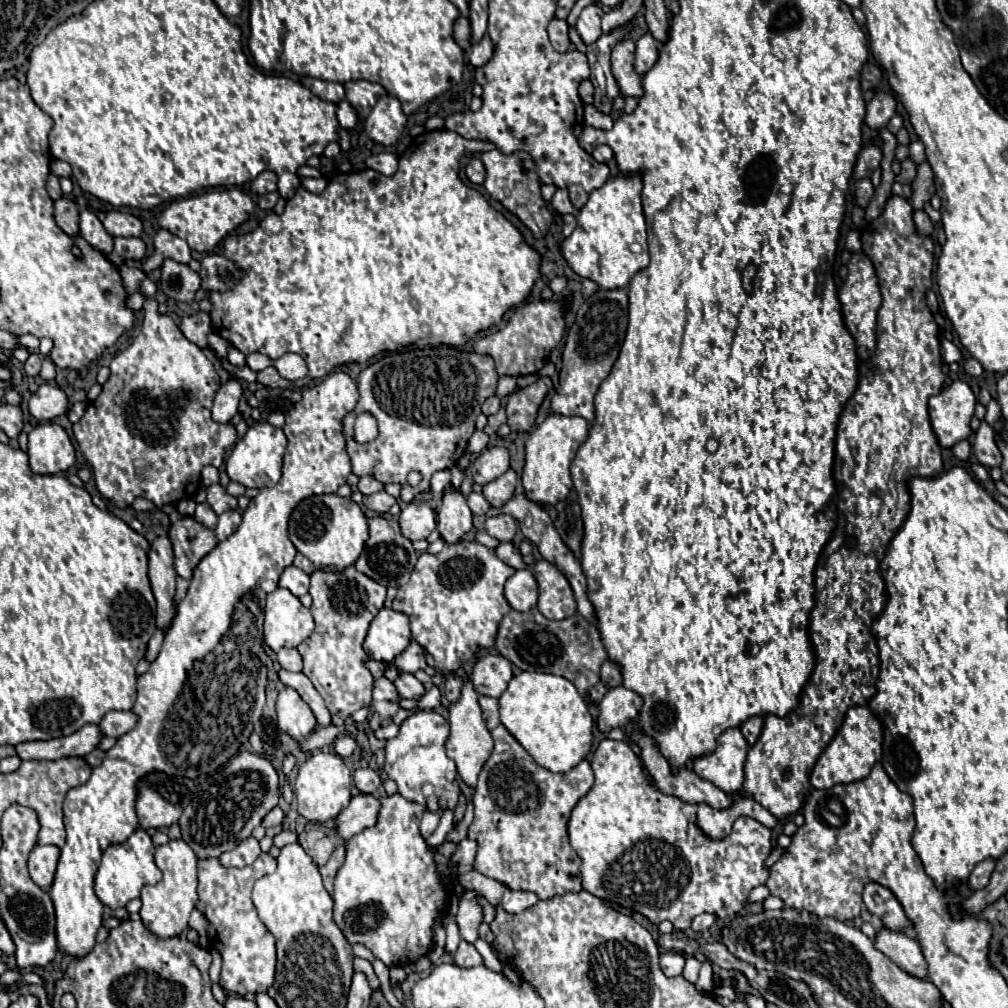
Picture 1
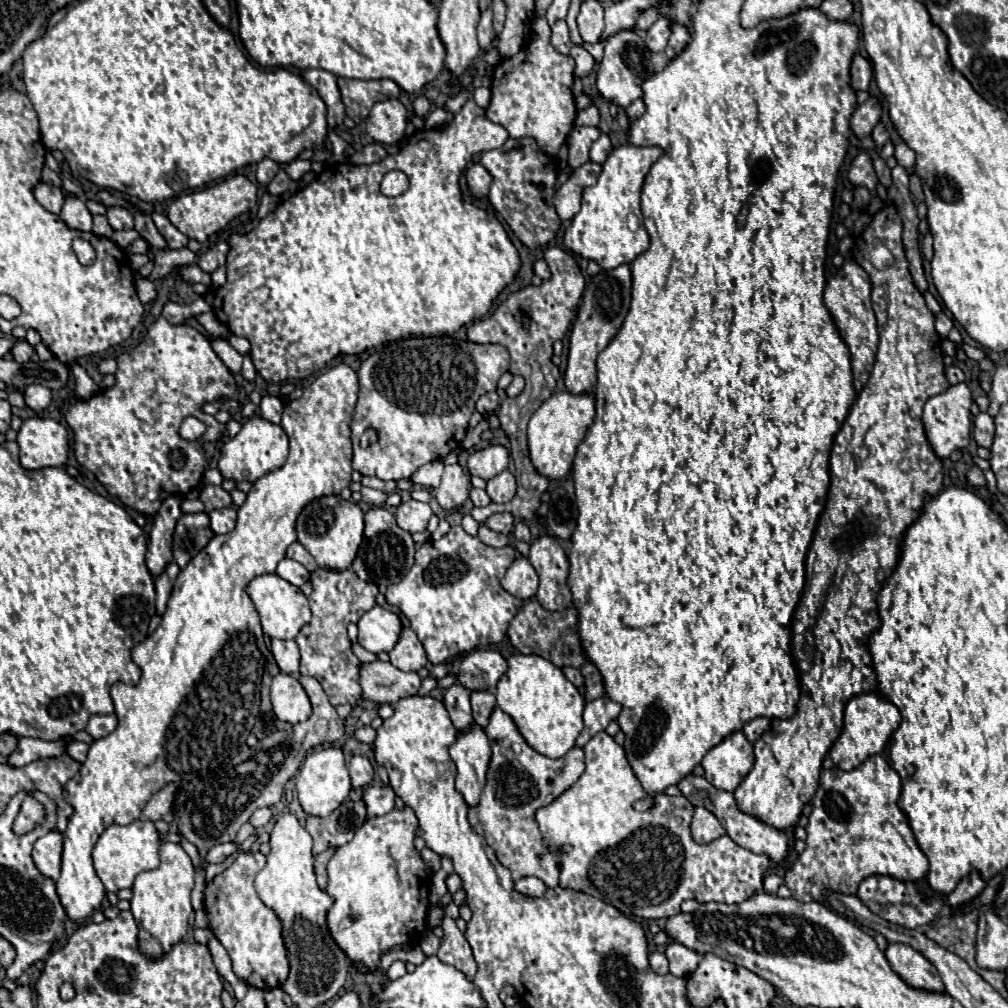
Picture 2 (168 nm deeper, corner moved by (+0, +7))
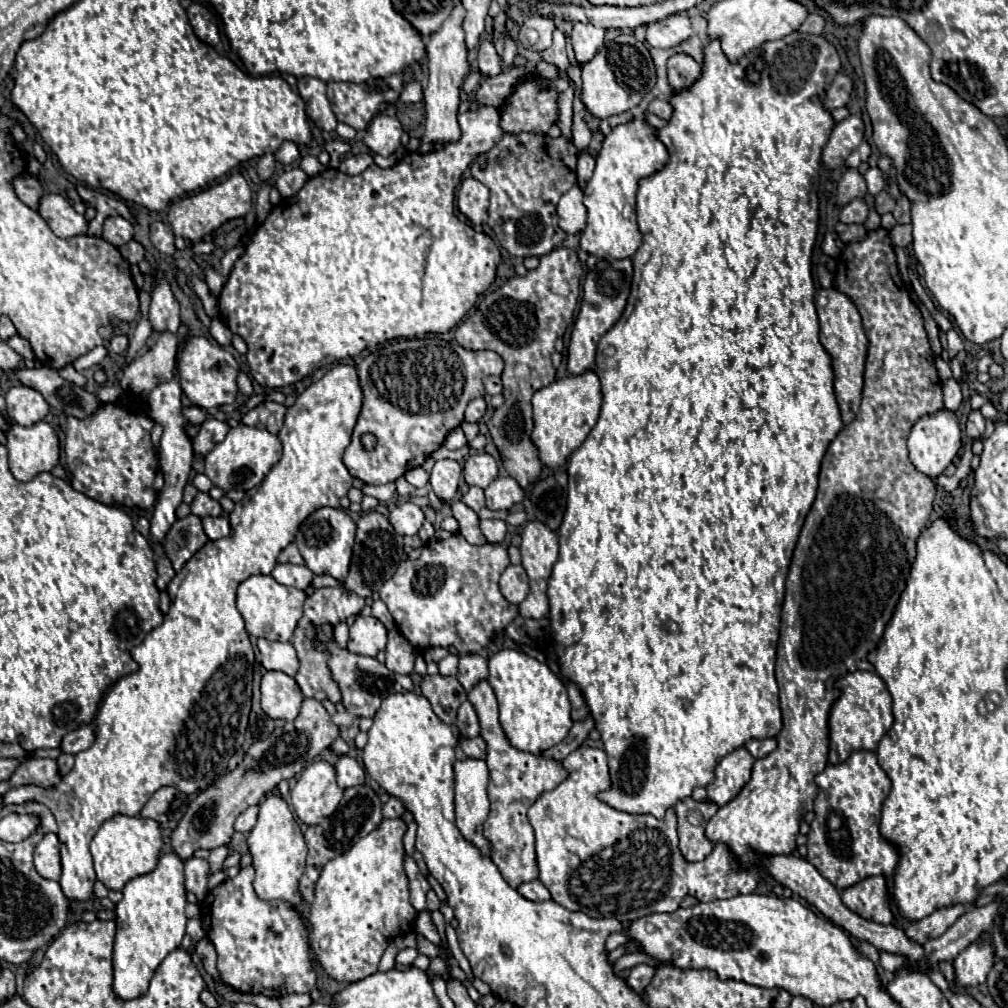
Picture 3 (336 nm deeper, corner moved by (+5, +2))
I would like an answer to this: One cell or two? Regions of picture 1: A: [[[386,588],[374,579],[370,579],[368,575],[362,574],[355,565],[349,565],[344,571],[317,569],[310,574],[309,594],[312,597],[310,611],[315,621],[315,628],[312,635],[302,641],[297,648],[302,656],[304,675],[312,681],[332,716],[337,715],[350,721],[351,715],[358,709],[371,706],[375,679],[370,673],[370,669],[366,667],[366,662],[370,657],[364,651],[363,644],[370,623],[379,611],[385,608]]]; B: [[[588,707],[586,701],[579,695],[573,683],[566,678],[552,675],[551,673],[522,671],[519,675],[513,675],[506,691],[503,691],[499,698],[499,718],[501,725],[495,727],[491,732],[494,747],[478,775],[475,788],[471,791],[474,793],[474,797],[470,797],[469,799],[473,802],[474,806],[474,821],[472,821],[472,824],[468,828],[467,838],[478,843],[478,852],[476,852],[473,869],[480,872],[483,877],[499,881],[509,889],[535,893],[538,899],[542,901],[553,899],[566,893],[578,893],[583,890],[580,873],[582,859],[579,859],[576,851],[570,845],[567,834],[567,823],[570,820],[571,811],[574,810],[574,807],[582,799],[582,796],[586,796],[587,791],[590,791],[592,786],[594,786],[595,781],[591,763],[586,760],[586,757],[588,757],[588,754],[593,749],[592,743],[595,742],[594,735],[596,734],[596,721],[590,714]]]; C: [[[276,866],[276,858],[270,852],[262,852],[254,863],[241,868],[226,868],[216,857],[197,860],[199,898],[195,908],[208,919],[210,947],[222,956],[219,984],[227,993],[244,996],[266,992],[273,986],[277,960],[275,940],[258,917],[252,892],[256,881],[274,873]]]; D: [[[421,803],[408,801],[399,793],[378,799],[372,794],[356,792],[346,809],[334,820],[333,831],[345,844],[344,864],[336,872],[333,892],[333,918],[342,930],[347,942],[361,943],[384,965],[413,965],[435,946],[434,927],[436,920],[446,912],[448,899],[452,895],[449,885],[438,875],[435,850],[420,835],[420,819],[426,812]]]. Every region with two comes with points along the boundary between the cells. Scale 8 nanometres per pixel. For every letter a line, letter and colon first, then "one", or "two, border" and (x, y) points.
A: one
B: two, border (501, 723), (535, 762), (553, 772), (565, 772), (576, 766), (583, 759), (585, 760)
C: one
D: two, border (379, 799), (379, 808), (373, 825), (357, 832), (344, 843)

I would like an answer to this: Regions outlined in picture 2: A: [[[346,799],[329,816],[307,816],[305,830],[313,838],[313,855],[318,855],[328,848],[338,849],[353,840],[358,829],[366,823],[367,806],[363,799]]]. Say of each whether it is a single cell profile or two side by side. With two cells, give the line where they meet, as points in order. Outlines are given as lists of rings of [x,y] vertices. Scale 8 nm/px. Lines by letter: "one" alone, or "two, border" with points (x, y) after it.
A: one

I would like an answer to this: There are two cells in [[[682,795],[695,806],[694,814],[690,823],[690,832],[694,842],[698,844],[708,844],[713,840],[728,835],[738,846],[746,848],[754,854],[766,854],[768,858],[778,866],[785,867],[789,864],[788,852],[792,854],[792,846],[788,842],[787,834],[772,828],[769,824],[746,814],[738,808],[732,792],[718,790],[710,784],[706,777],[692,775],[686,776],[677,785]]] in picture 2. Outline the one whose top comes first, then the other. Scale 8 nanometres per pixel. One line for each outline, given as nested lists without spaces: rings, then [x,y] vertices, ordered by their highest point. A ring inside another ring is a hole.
[[[693,773],[683,778],[677,786],[679,790],[681,790],[682,795],[684,795],[692,805],[695,807],[703,806],[707,810],[710,810],[710,812],[718,818],[721,826],[726,829],[727,835],[730,836],[738,846],[742,846],[742,848],[746,848],[754,852],[754,854],[766,854],[766,856],[778,866],[785,867],[789,864],[789,860],[786,861],[788,852],[790,855],[792,854],[792,846],[790,846],[790,842],[788,842],[789,836],[780,830],[776,830],[776,828],[772,828],[772,826],[762,822],[762,820],[758,820],[758,818],[754,818],[754,816],[740,811],[732,792],[718,790],[713,784],[710,784],[709,780],[706,780],[706,777],[695,776]]]
[[[703,806],[695,807],[690,823],[690,832],[694,842],[708,844],[727,835],[718,818]]]

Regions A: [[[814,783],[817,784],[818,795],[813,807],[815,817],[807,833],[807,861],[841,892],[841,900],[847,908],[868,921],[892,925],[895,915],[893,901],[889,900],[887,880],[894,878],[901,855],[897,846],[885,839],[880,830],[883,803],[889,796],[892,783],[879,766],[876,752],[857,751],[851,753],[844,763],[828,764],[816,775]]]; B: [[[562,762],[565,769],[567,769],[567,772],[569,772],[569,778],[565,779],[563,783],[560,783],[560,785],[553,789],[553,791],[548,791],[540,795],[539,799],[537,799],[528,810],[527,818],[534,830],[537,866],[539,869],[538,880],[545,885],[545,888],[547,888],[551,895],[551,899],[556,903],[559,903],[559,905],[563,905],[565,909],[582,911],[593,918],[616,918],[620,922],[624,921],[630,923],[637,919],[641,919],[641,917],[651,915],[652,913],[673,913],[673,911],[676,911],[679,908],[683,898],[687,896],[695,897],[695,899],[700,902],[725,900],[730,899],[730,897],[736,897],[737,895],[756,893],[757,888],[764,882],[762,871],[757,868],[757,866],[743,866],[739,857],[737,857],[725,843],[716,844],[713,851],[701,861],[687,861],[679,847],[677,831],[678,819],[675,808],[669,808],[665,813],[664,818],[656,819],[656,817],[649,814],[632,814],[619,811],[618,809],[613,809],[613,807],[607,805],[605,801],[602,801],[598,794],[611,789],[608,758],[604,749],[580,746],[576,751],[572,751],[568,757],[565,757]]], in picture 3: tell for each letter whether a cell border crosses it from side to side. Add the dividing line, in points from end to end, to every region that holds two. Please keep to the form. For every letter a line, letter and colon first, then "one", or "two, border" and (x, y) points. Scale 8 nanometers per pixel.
A: two, border (887, 879), (880, 874), (867, 876), (841, 892)
B: one

